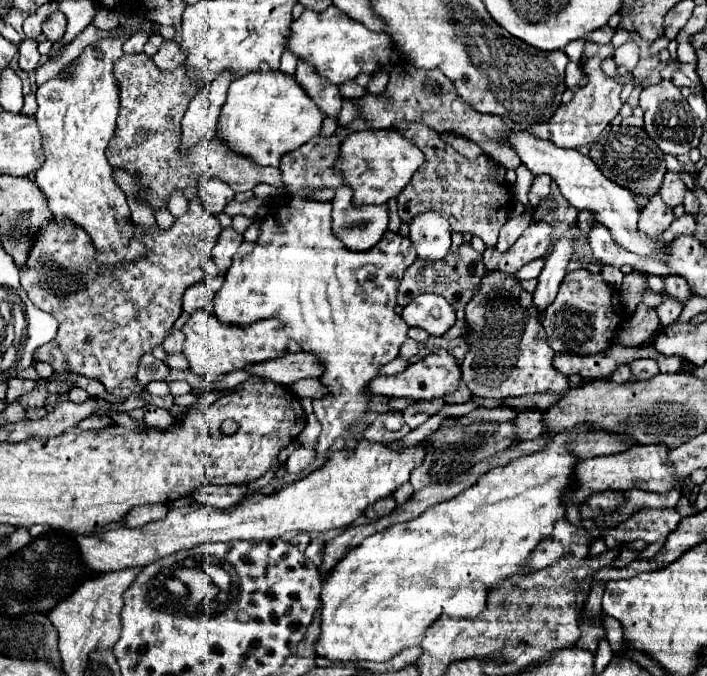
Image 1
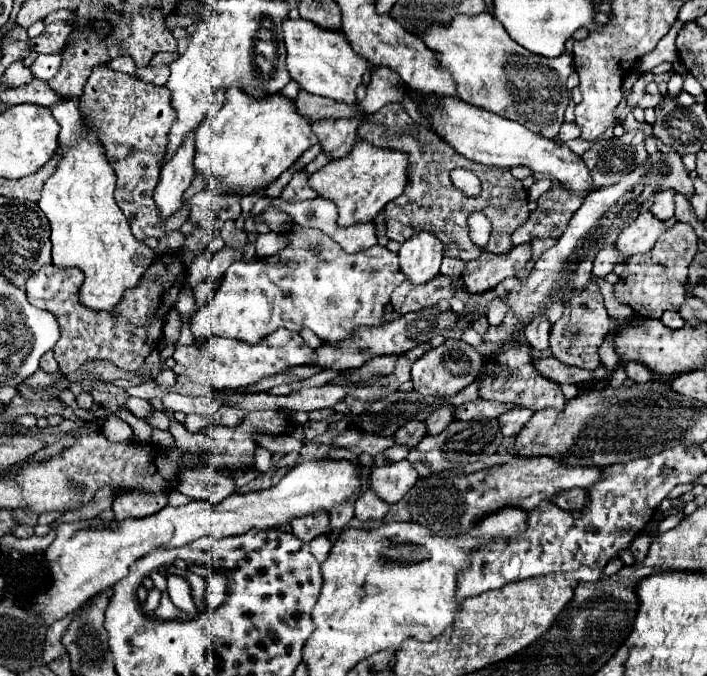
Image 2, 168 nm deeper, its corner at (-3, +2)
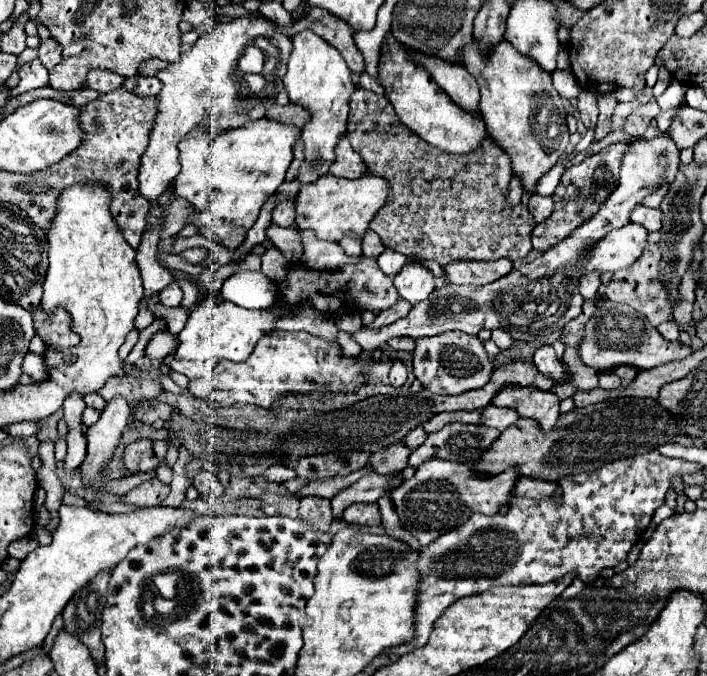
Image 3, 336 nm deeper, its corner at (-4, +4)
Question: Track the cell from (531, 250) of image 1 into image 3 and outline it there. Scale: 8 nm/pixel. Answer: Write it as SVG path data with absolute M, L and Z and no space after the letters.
M458 260L444 266L448 284L474 284L484 286L492 280L506 276L512 270L512 260Z

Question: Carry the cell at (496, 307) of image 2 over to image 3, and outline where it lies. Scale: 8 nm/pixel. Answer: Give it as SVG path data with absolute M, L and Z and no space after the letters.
M502 328L492 330L491 339L501 350L507 350L513 345L513 339L508 332L502 330Z

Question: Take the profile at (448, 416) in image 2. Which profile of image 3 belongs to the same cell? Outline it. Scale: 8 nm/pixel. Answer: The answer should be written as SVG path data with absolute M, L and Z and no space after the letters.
M416 426L404 440L406 440L406 444L414 450L414 448L418 448L418 446L426 440L426 436L428 436L428 432L424 430L424 426Z

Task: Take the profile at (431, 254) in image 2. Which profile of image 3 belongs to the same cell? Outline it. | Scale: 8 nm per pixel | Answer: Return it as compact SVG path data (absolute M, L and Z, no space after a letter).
M410 258L408 264L404 264L394 276L394 284L400 298L418 304L420 300L426 300L436 288L436 276L418 258Z

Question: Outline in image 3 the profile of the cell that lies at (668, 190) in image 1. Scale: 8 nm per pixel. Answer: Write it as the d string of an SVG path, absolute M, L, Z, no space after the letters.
M640 206L632 212L630 216L630 222L636 222L636 224L642 224L648 232L654 232L654 230L660 230L662 228L662 216L664 212L660 208L648 208L648 206Z

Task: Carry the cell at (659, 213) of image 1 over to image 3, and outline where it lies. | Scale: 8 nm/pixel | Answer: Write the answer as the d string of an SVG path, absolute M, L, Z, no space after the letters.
M626 224L618 230L608 232L608 236L604 236L604 240L600 240L600 244L596 244L596 248L592 248L592 256L588 260L588 264L584 264L584 274L598 270L598 272L616 272L620 268L628 268L632 262L636 262L642 254L642 250L648 244L648 230L640 224Z

